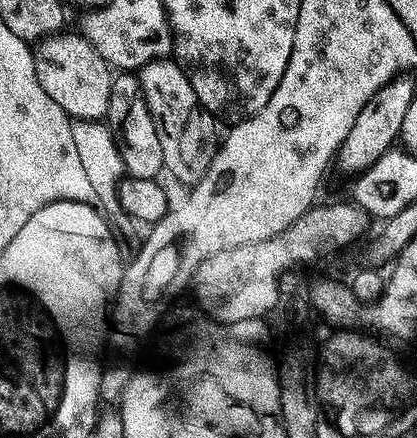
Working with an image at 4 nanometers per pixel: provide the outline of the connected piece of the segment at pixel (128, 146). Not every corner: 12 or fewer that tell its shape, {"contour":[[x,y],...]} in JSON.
{"contour":[[119,74],[107,120],[124,173],[160,179],[165,150],[139,77]]}

